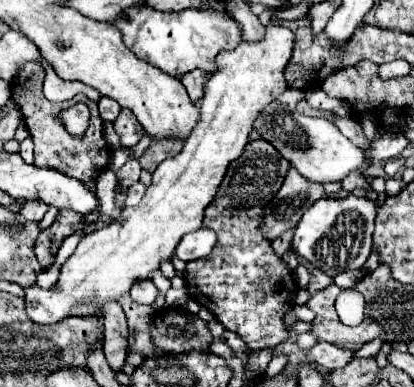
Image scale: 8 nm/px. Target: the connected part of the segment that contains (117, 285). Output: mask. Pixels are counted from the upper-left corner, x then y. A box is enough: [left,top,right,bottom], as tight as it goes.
[24,24,294,324]

